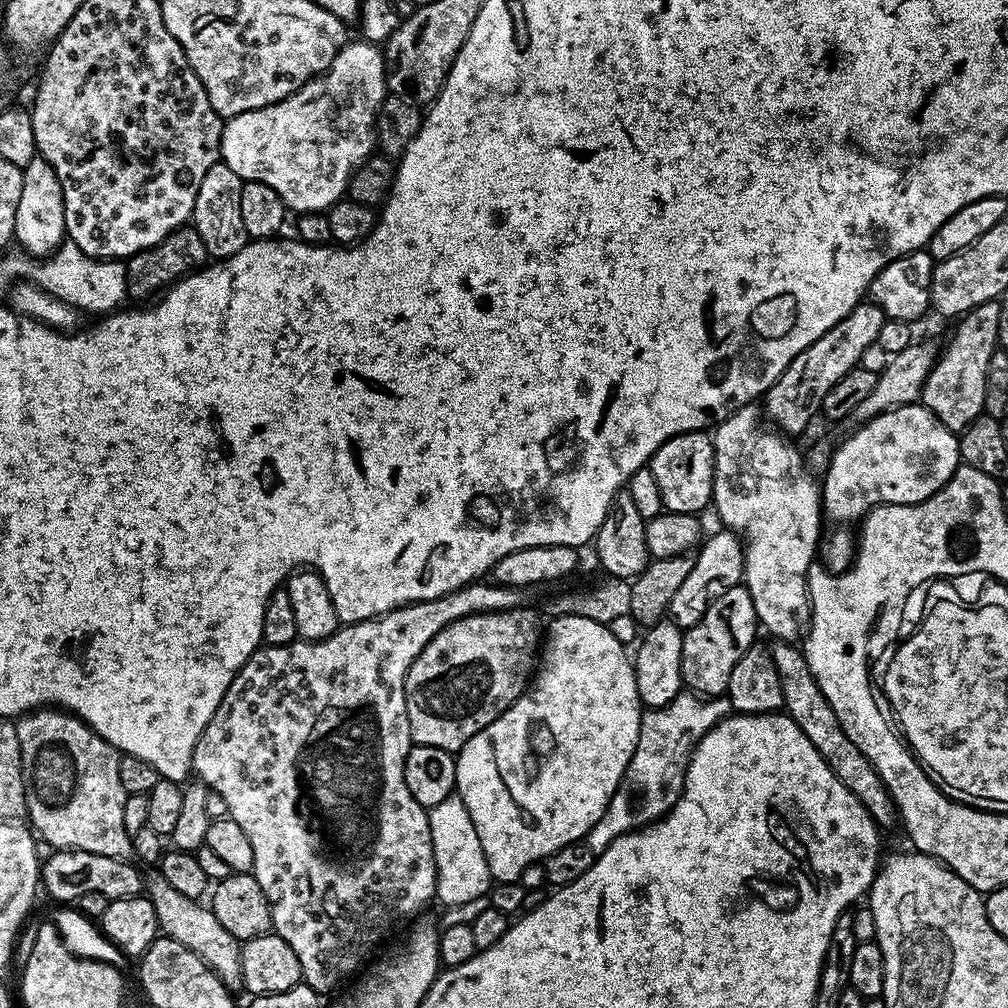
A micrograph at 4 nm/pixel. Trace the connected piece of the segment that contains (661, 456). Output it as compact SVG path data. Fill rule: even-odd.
M707 431L684 432L681 436L670 438L652 455L650 467L662 490L662 502L669 512L703 513L704 507L712 504L712 483L716 450L714 440Z

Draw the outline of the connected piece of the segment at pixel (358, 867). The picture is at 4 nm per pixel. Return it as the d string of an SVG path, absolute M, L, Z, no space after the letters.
M473 582L456 592L439 596L437 600L423 600L417 604L408 604L405 608L396 608L375 620L359 620L357 624L343 625L325 640L309 642L298 638L286 646L261 646L237 672L218 710L214 710L206 730L202 730L202 738L198 738L194 746L192 759L195 779L222 796L228 807L228 816L238 822L238 826L242 826L242 831L246 833L250 847L254 850L251 875L256 877L258 886L262 886L262 894L266 894L268 899L272 932L281 936L286 946L298 954L303 983L310 985L316 992L327 994L334 991L343 980L351 981L369 963L368 955L391 934L392 927L418 915L428 903L433 903L436 894L436 859L430 838L428 809L412 799L404 777L404 763L414 746L404 693L410 666L434 638L434 634L438 634L446 625L483 612L509 612L511 608L519 608L525 603L524 596L525 593L519 588L506 588L495 582Z

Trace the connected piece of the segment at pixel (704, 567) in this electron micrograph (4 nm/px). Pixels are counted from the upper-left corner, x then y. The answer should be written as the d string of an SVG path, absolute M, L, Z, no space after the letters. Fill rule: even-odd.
M719 530L712 537L699 545L692 561L690 578L678 586L674 598L670 598L667 615L673 624L682 630L694 627L702 618L702 614L726 590L737 587L744 579L744 544L739 536L731 530ZM708 540L708 541L707 541ZM700 552L700 553L699 553Z

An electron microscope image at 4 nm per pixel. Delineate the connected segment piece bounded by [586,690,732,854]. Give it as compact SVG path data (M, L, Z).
M681 690L670 703L661 708L649 708L640 717L640 729L638 730L638 746L634 746L634 754L618 782L618 790L610 798L602 818L588 831L586 843L591 852L599 854L606 850L614 838L618 838L627 832L635 832L638 828L645 828L655 820L666 815L675 806L684 789L684 771L688 768L688 762L692 759L692 751L696 744L709 730L720 720L732 712L732 704L727 695L705 698L691 690Z

